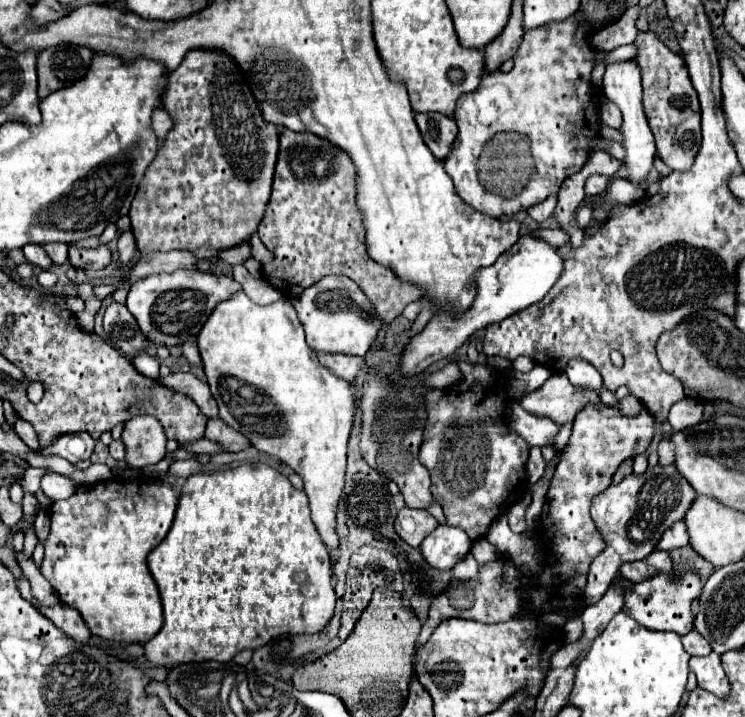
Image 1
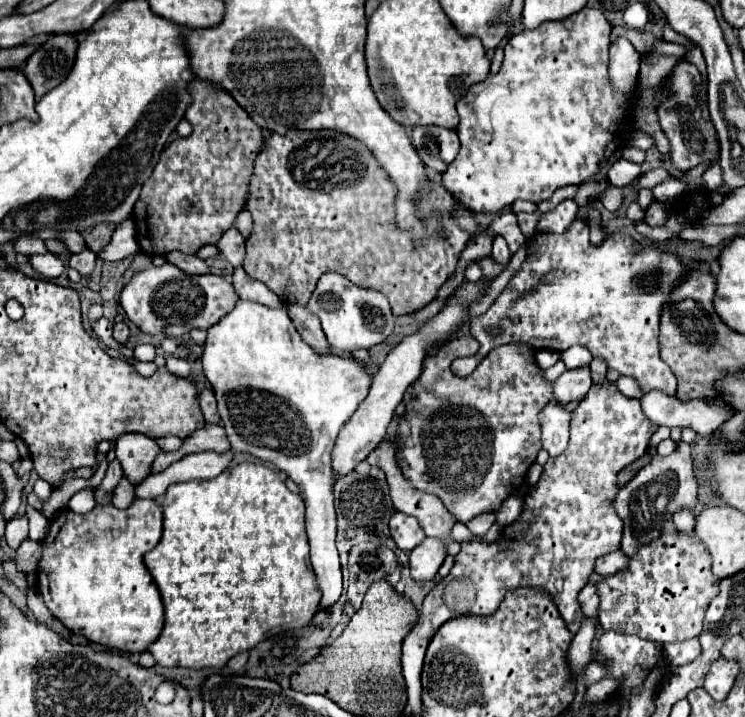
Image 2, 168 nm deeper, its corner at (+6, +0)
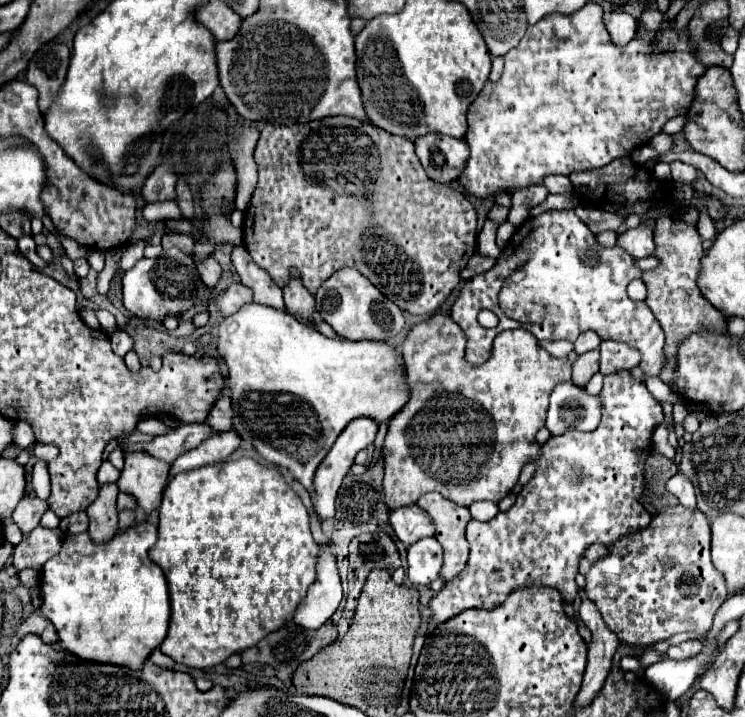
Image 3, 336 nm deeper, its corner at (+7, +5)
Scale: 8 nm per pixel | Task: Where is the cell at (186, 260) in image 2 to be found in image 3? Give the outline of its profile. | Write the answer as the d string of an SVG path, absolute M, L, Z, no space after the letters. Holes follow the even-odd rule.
M212 256L202 258L202 260L194 260L194 262L196 262L196 268L198 268L198 272L200 272L200 278L202 278L208 286L216 286L216 282L218 282L218 278L220 278L220 274L222 274L220 264L218 264Z

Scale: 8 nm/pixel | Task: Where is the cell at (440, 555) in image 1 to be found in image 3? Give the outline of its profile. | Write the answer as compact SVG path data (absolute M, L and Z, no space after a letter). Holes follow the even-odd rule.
M424 538L408 548L408 578L412 584L430 584L442 568L442 546L436 538Z

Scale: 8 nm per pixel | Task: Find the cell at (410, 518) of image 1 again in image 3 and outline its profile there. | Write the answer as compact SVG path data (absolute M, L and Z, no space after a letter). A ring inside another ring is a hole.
M416 504L402 506L390 512L390 524L398 536L398 540L406 546L412 546L414 542L434 536L434 522L430 516Z

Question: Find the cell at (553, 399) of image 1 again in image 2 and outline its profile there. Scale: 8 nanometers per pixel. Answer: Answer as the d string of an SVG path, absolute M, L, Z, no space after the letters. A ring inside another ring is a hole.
M579 367L579 369L567 369L555 383L553 383L553 393L555 393L555 401L559 401L561 405L567 405L571 401L583 399L587 395L587 391L591 389L589 381L589 367Z

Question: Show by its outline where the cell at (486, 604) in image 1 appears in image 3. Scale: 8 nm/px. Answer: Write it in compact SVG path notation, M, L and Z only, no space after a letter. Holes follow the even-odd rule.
M620 370L620 372L614 372L614 374L606 374L604 376L604 388L600 392L600 400L602 400L602 420L598 424L596 430L592 432L568 432L568 434L562 434L562 436L556 436L556 438L550 438L542 448L540 448L540 460L538 460L538 470L534 474L534 478L522 488L522 492L518 494L516 498L516 504L504 512L504 514L496 514L490 522L478 522L478 520L470 520L468 522L468 530L466 530L466 540L470 544L470 556L468 556L468 562L466 562L466 568L454 576L450 582L446 582L442 586L442 590L438 594L432 596L430 600L430 610L432 610L432 616L428 618L426 624L422 624L424 632L430 634L432 630L436 630L438 624L450 620L452 616L460 614L462 610L468 610L468 608L494 608L498 606L500 602L504 602L504 598L512 592L512 588L520 588L520 586L550 586L550 588L556 588L562 596L562 600L566 604L572 604L574 598L578 596L578 586L576 586L576 574L578 574L578 568L580 568L580 560L582 560L582 554L588 546L592 544L604 544L604 546L612 546L614 542L618 542L620 538L624 536L630 536L630 534L636 534L640 530L644 530L644 526L650 524L652 516L638 504L638 498L642 494L642 484L644 484L644 478L642 478L642 468L644 468L644 458L646 454L650 454L650 448L652 448L652 432L662 424L664 420L664 410L662 406L652 398L652 394L646 390L644 382L640 380L634 380L630 376L628 370Z

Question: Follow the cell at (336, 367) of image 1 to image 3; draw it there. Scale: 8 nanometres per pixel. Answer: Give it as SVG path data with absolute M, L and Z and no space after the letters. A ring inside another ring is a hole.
M294 276L292 284L284 286L284 304L286 310L294 316L302 316L312 322L312 316L316 312L316 302L314 296L300 284L300 280Z

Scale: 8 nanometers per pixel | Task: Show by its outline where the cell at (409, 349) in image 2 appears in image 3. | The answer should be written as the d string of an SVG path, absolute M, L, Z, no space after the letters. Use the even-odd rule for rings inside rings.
M360 416L360 418L354 418L348 422L348 426L340 432L338 440L334 442L330 454L322 460L322 464L318 466L316 470L316 478L314 478L314 488L316 488L316 496L314 496L314 508L316 508L316 514L320 516L320 520L326 520L326 518L332 518L334 516L334 500L336 500L336 492L344 480L344 476L350 472L350 466L354 464L354 458L360 450L368 448L374 444L374 438L376 438L376 432L378 432L378 422L374 418L366 418L366 416Z

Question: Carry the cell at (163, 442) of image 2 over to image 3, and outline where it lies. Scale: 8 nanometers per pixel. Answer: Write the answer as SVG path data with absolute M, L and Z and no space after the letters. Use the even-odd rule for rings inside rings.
M146 418L144 422L140 422L138 430L140 430L142 434L150 434L150 436L162 436L162 434L170 432L172 428L170 428L166 422L158 420L158 418Z

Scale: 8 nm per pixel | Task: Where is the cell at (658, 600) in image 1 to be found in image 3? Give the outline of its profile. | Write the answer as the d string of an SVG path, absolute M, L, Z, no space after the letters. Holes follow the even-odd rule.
M674 506L658 512L650 526L632 538L616 542L608 548L608 556L592 566L586 574L586 594L600 610L606 626L618 636L622 644L652 644L670 638L678 632L706 634L720 602L728 596L724 576L710 560L710 522L700 510L684 510Z

